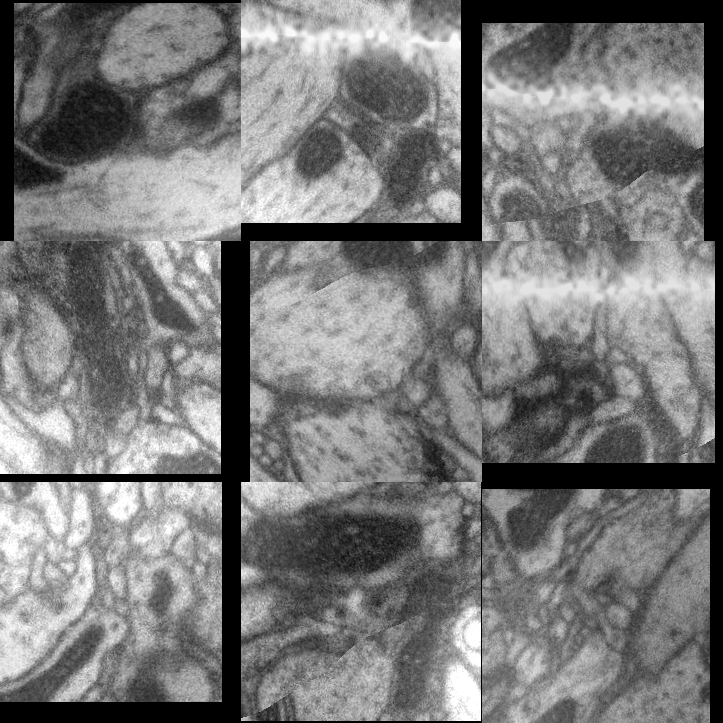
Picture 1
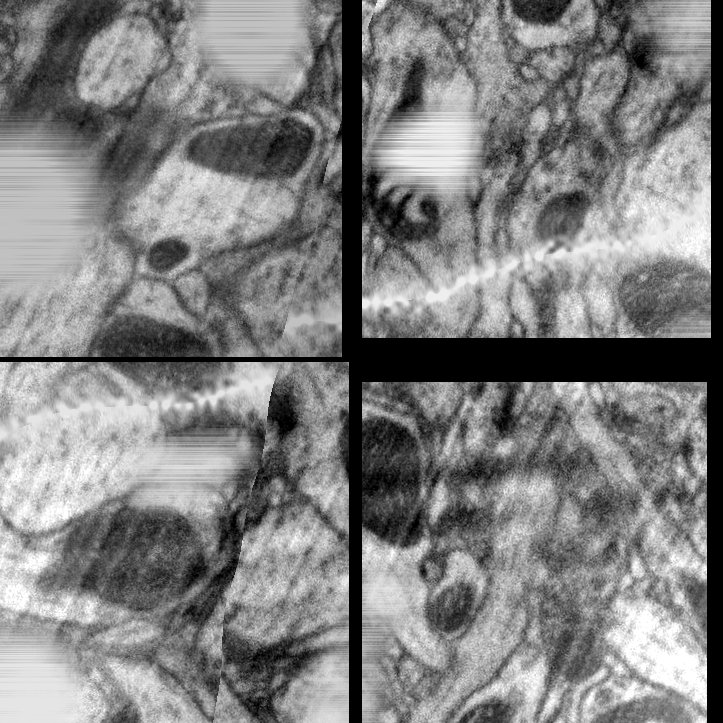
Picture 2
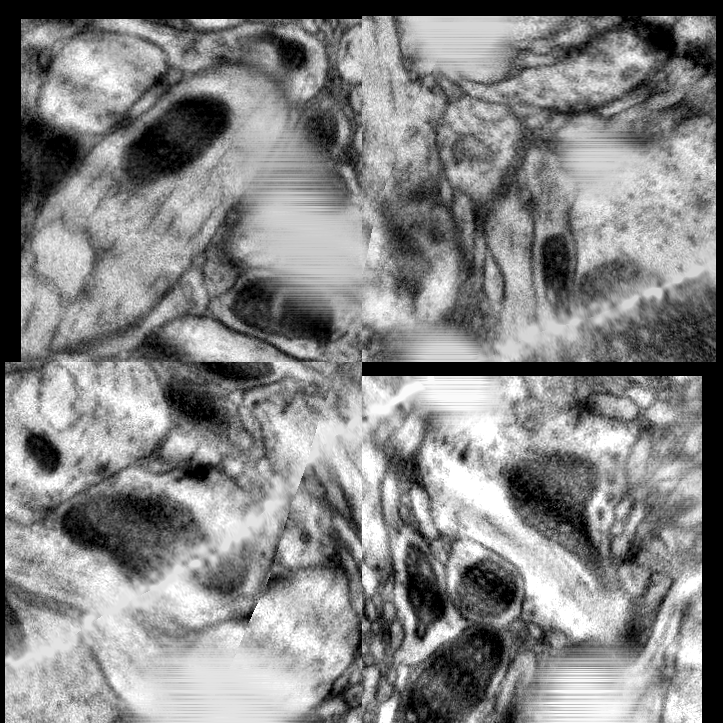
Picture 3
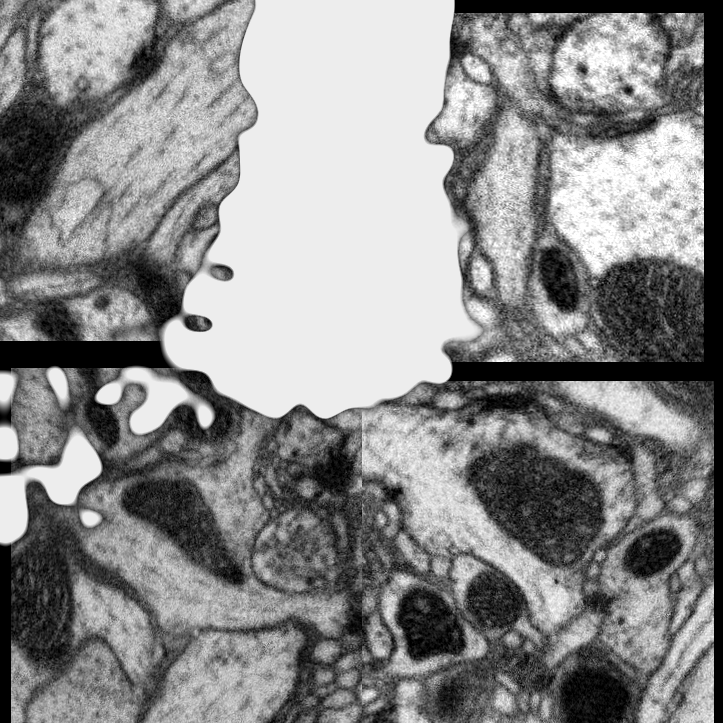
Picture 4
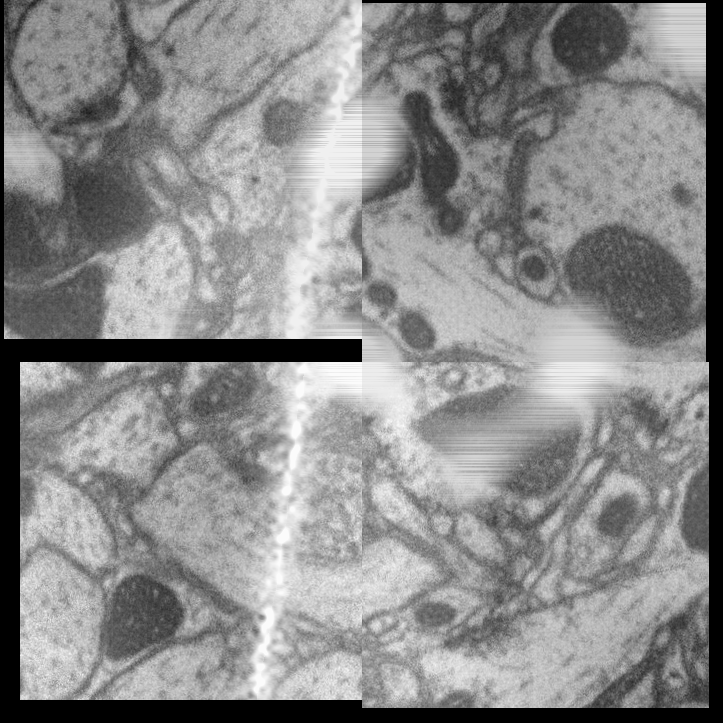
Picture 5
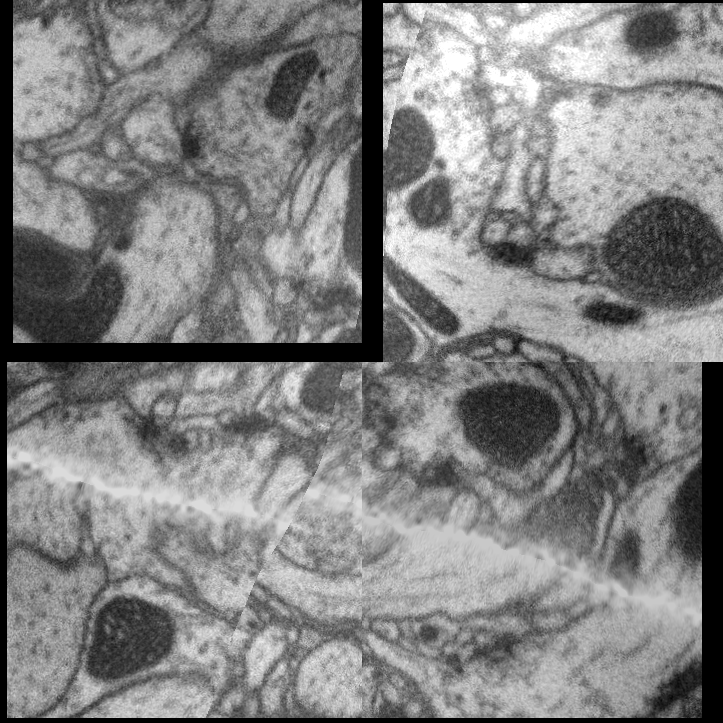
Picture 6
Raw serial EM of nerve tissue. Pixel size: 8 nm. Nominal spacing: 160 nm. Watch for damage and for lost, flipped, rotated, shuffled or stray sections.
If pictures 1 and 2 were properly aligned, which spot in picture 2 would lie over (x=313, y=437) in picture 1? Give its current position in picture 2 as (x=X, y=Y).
(x=293, y=675)

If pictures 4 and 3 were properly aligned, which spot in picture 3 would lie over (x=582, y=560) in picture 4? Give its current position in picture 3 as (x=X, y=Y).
(x=581, y=529)

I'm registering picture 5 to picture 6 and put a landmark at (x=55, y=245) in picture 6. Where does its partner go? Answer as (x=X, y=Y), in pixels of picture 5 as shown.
(x=46, y=241)

